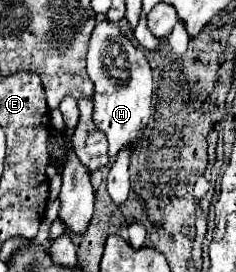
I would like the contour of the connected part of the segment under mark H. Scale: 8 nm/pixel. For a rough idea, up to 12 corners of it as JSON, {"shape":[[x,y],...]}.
{"shape":[[103,17],[87,73],[109,155],[151,119],[145,53]]}

